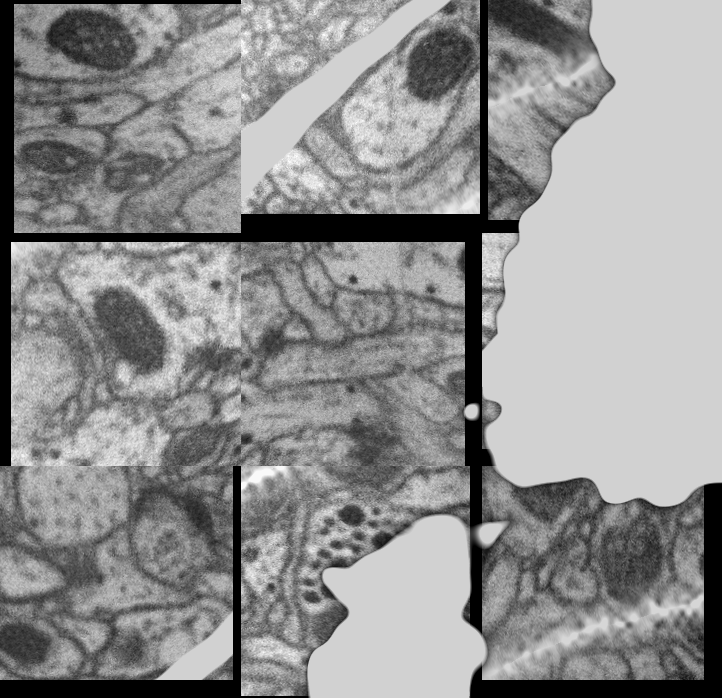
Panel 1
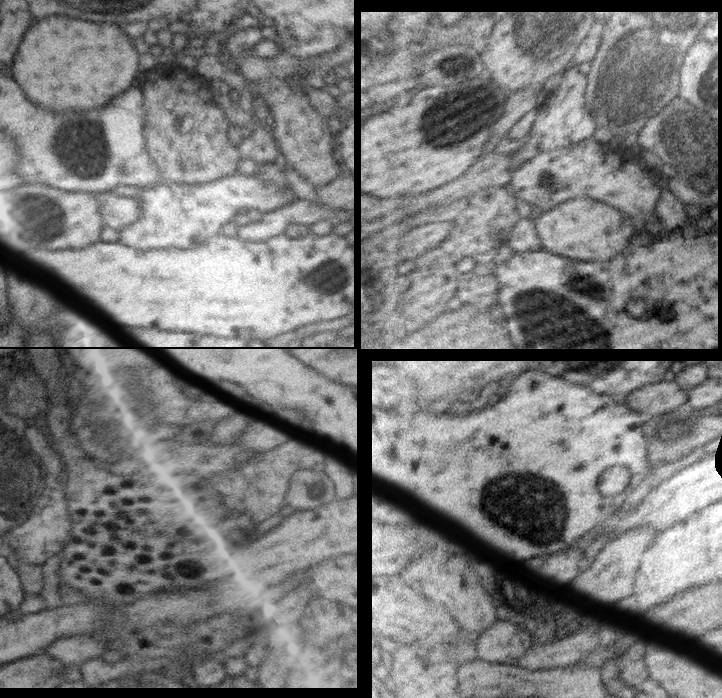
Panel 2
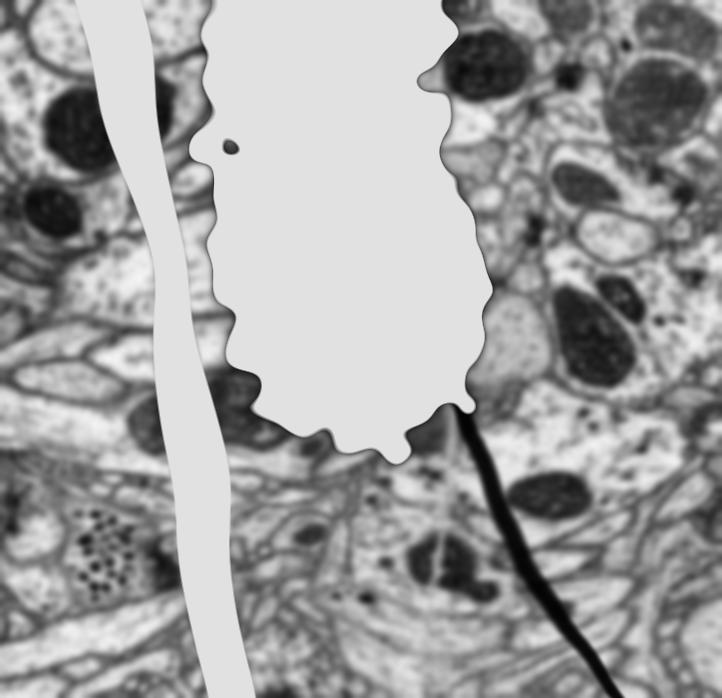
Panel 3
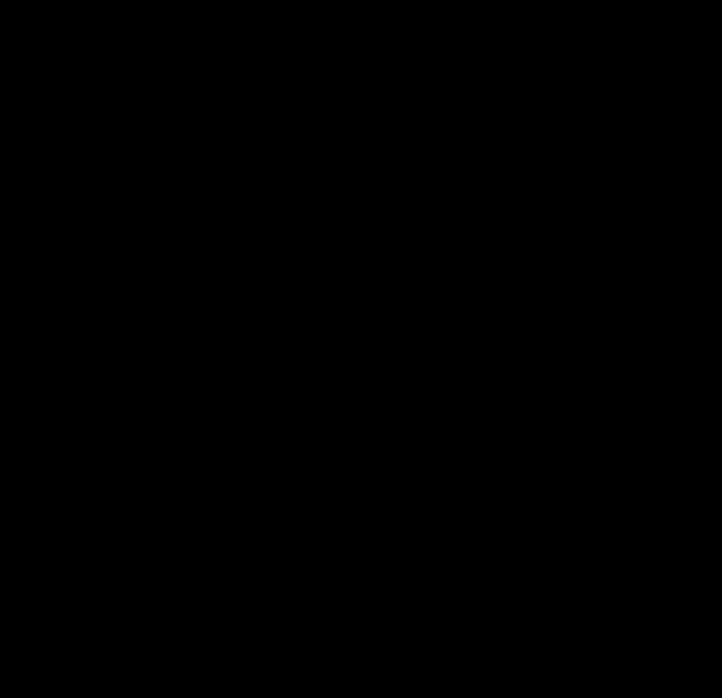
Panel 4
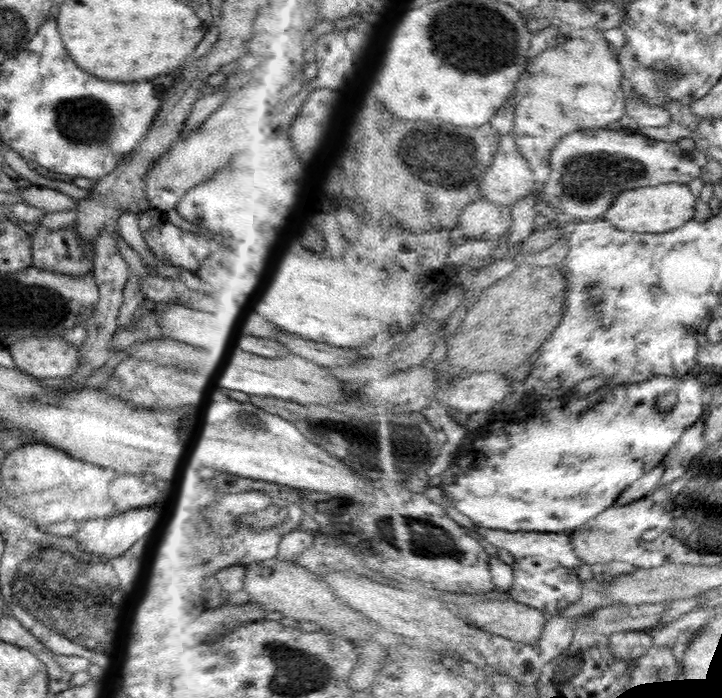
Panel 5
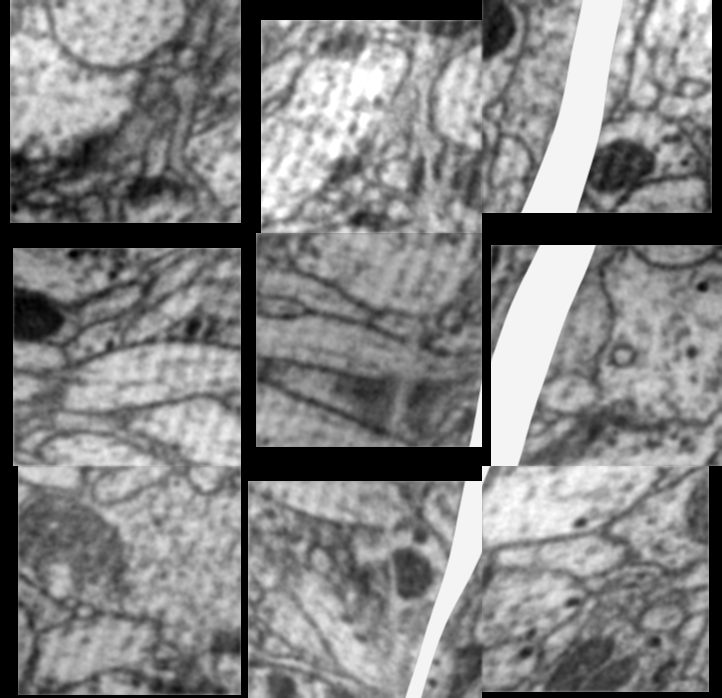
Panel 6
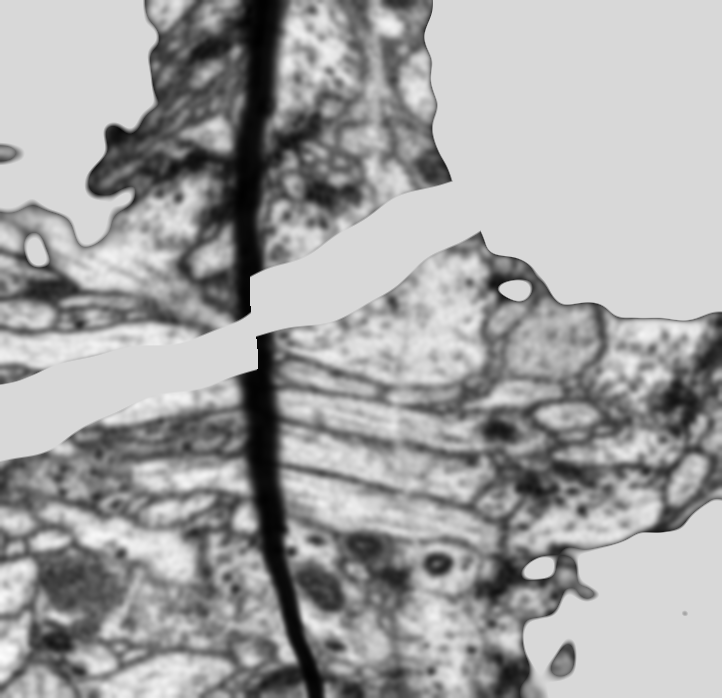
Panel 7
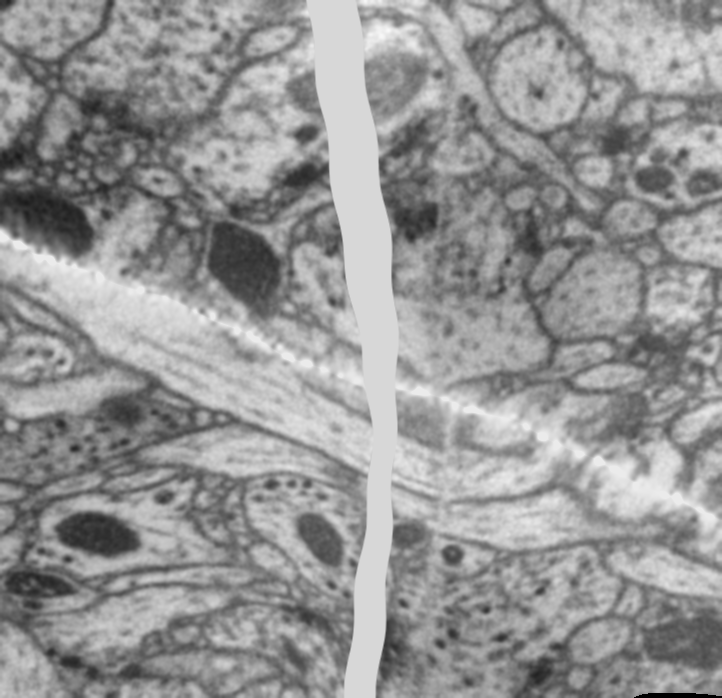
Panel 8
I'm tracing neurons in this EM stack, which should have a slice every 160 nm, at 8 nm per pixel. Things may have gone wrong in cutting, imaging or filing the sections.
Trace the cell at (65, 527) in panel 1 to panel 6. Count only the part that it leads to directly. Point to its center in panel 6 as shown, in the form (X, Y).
(111, 17)

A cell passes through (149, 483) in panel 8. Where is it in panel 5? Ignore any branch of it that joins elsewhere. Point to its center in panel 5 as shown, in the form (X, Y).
(111, 537)

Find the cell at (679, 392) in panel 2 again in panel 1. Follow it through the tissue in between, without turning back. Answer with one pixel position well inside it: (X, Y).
(193, 409)

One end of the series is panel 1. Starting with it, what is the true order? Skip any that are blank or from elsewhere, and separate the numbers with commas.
1, 2, 3, 5, 6, 7, 8

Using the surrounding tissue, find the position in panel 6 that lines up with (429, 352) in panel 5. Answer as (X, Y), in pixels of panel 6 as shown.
(464, 309)

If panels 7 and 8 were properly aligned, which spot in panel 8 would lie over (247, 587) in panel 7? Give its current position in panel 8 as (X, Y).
(205, 535)

